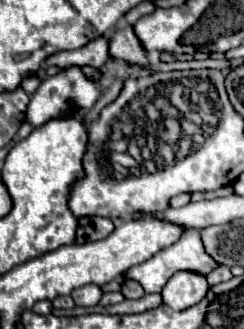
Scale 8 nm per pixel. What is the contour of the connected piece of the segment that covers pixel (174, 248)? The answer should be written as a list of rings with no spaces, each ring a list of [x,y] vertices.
[[[189,228],[189,230],[183,230],[181,238],[159,250],[155,256],[151,256],[151,260],[145,260],[143,264],[135,264],[135,268],[129,268],[123,276],[129,278],[129,280],[135,280],[143,286],[145,292],[161,292],[163,286],[167,284],[167,280],[175,274],[175,272],[181,272],[181,270],[189,270],[189,272],[195,272],[195,274],[201,274],[201,276],[207,276],[211,270],[215,270],[219,264],[207,254],[207,250],[203,248],[203,240],[201,240],[201,232],[197,228]]]

